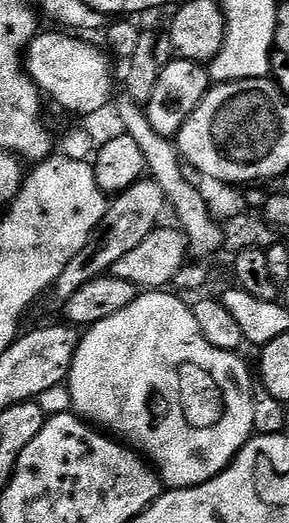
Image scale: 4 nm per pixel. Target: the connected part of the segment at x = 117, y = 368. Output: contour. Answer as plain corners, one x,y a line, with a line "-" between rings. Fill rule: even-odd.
144,292
130,304
130,308
122,308
122,312
109,316
98,324
87,327
86,333
81,337
80,344
73,358
72,366
69,368
66,385
72,397
71,409
85,422
123,440
129,447
135,448
151,465
160,476
161,483
173,490
185,490
191,486
197,486
203,482
210,481
214,476
222,473
236,455
248,443
254,434
254,374
248,371
248,366
239,357
239,353
214,348
210,340
202,336
202,328
198,328
198,320
194,320
194,312
191,305
183,302
180,297
172,292

